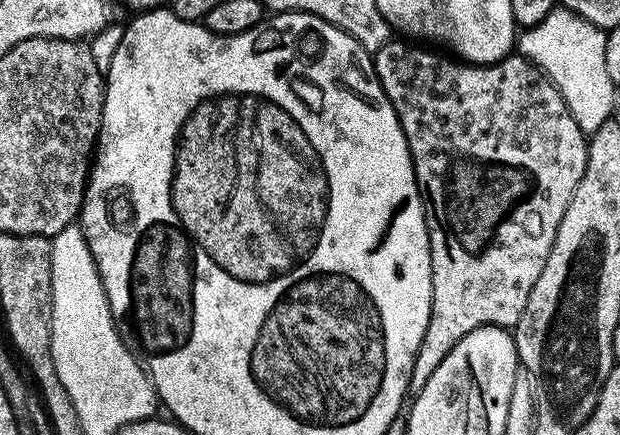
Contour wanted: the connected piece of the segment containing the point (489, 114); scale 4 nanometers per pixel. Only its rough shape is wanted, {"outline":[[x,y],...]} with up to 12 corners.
{"outline":[[372,52],[425,203],[416,393],[516,328],[589,145],[510,54]]}

